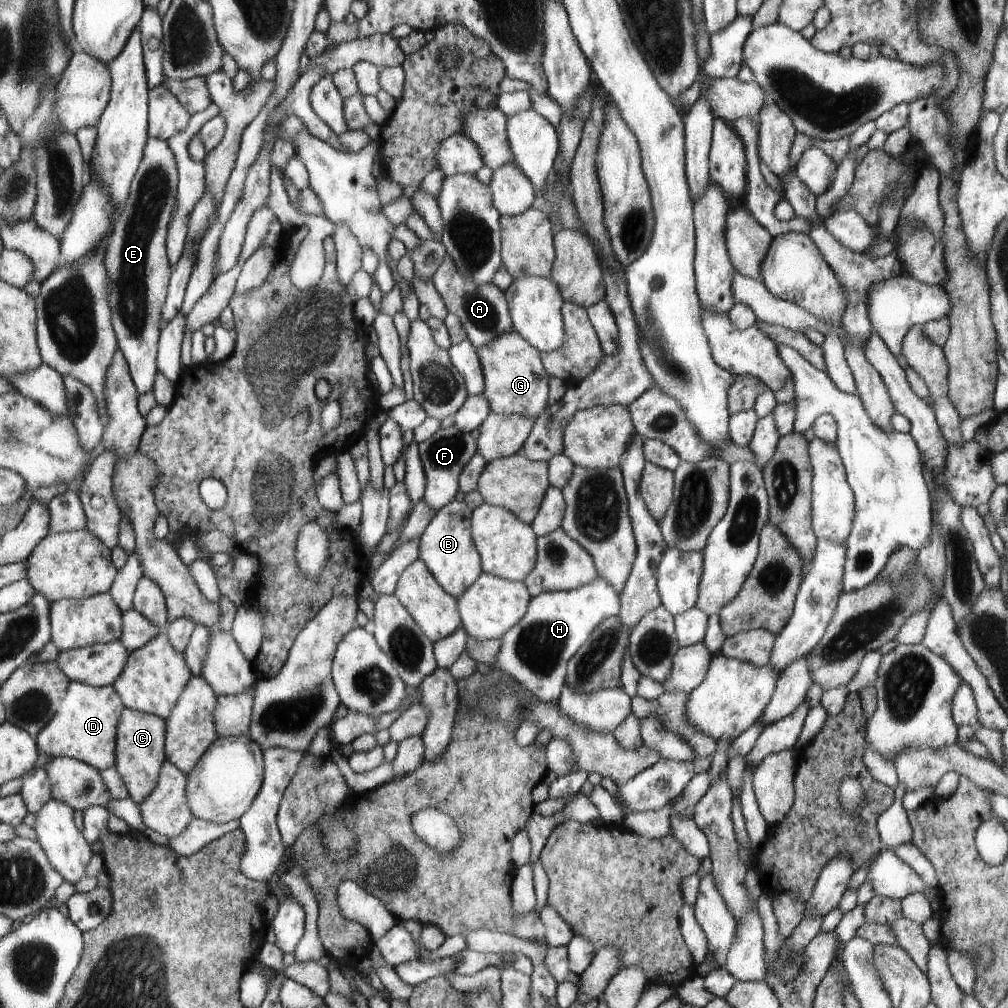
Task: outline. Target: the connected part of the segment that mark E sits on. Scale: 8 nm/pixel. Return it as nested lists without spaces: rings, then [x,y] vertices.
[[[150,137],[145,144],[145,149],[143,152],[142,160],[140,161],[138,170],[134,175],[134,180],[131,184],[130,194],[125,205],[120,209],[121,213],[117,223],[113,228],[113,233],[107,242],[107,249],[105,254],[105,267],[107,270],[107,275],[109,278],[109,297],[108,302],[111,308],[111,321],[115,332],[115,337],[117,340],[118,349],[123,352],[123,357],[126,359],[126,364],[128,364],[129,373],[133,383],[135,384],[136,390],[139,394],[150,392],[152,390],[154,379],[156,373],[158,372],[157,367],[157,346],[159,343],[159,334],[161,331],[161,310],[167,295],[167,288],[169,285],[169,278],[171,275],[171,266],[168,262],[167,257],[167,230],[169,228],[169,223],[171,222],[171,214],[173,212],[173,207],[175,206],[177,197],[177,184],[178,184],[178,171],[176,169],[176,160],[174,159],[174,153],[168,147],[168,143],[161,138]]]

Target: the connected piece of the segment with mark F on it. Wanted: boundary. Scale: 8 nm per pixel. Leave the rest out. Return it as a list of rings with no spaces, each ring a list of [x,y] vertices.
[[[454,425],[445,429],[438,429],[429,439],[418,445],[421,463],[426,477],[426,486],[423,492],[423,500],[432,508],[433,514],[452,502],[460,490],[459,476],[462,469],[477,453],[477,441],[470,433],[458,430]]]

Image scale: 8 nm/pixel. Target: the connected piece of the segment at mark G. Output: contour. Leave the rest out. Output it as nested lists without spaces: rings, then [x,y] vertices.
[[[515,329],[499,334],[484,346],[475,349],[485,380],[483,395],[489,402],[491,412],[499,415],[534,417],[536,420],[546,408],[550,377],[542,364],[541,352]]]

